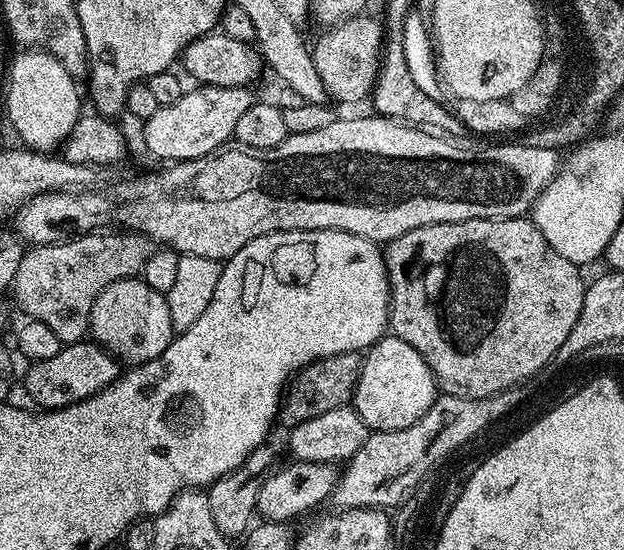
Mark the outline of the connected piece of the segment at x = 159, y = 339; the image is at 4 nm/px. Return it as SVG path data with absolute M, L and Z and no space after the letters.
M140 276L123 278L110 283L92 302L88 324L91 337L96 345L104 347L113 358L129 367L136 366L139 362L146 360L154 360L154 356L162 356L162 352L166 352L166 348L174 337L167 297L154 292L154 288L150 288L150 284L146 284L143 277Z

